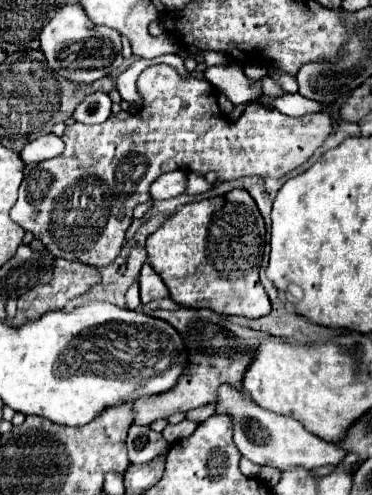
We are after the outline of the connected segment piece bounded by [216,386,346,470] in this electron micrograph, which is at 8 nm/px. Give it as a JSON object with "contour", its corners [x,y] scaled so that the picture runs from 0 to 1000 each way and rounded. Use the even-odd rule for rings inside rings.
{"contour":[[[597,780],[586,792],[586,820],[581,832],[618,836],[629,853],[629,897],[645,909],[645,917],[683,937],[699,941],[731,941],[747,949],[780,949],[780,945],[823,945],[844,949],[860,941],[909,941],[930,913],[887,893],[871,893],[866,885],[828,873],[806,853],[785,844],[763,844],[747,836],[731,836],[726,828],[710,828],[677,812],[677,804],[656,800],[656,792],[629,788],[624,780]]]}

